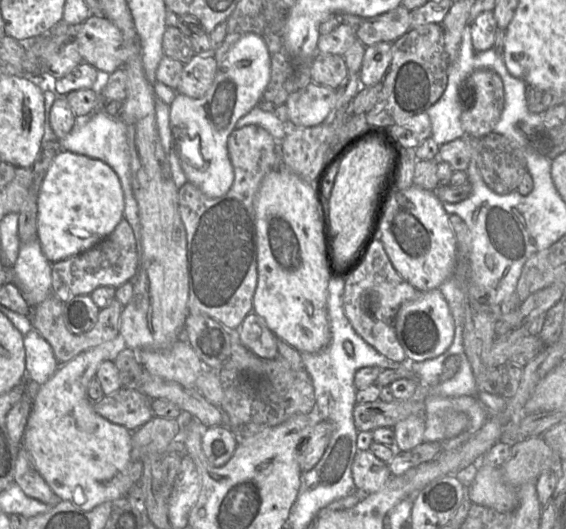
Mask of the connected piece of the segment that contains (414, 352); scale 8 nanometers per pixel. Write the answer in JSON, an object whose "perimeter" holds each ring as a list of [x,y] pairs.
{"perimeter":[[[440,289],[421,292],[417,298],[405,302],[396,314],[395,329],[407,360],[418,362],[442,355],[453,342],[455,325]]]}

